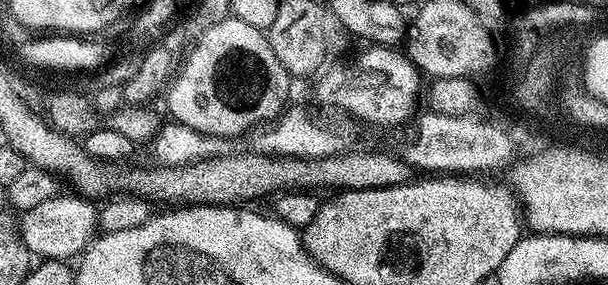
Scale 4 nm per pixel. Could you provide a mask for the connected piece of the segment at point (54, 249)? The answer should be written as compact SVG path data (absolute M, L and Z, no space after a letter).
M72 193L64 194L51 200L43 200L43 204L35 204L35 208L26 210L20 215L19 233L23 244L28 248L30 255L36 256L38 259L76 259L98 233L98 207L84 196L74 196Z

